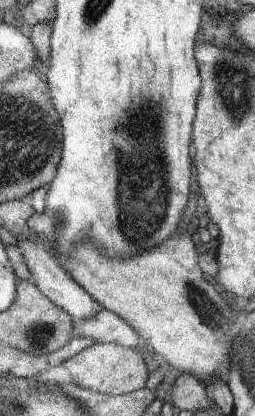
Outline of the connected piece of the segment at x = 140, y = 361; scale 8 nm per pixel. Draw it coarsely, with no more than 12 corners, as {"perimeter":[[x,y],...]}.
{"perimeter":[[96,342],[64,366],[76,385],[106,395],[145,389],[136,348]]}

